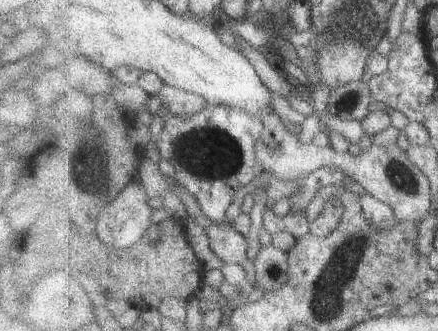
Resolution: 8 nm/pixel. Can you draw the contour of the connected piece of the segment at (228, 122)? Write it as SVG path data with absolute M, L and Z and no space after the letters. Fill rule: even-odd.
M208 104L192 117L168 116L165 122L162 133L155 141L162 158L176 169L174 180L177 185L186 187L203 202L203 212L214 224L233 225L227 222L227 210L237 192L265 170L257 156L257 144L266 129L264 118L245 112L245 108Z

